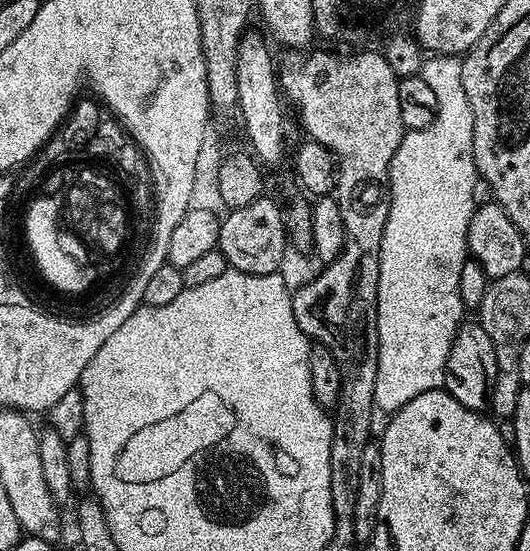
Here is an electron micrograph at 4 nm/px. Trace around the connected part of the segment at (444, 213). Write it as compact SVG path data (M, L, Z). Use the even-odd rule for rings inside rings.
M431 54L424 57L421 77L433 93L437 95L437 116L429 128L420 130L407 130L403 135L401 144L391 161L391 207L389 208L389 220L385 224L385 236L381 240L381 256L378 266L378 370L377 382L374 385L375 407L385 414L392 414L404 407L409 400L419 396L421 392L440 389L447 378L447 360L449 348L455 339L465 315L463 315L463 296L461 294L461 278L463 265L469 262L467 252L467 233L469 232L469 220L473 216L477 199L475 199L475 182L477 183L477 171L475 169L475 157L473 156L473 108L469 108L469 96L465 96L465 84L461 84L461 61L453 54Z

